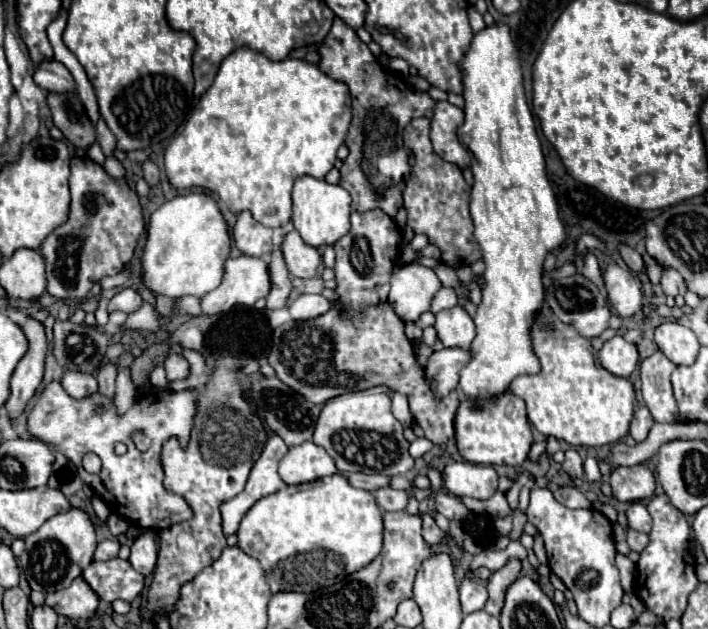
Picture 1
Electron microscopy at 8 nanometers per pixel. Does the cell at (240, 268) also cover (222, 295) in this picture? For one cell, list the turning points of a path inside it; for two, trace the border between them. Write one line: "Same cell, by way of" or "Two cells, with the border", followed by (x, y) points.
Same cell, by way of (230, 280)

